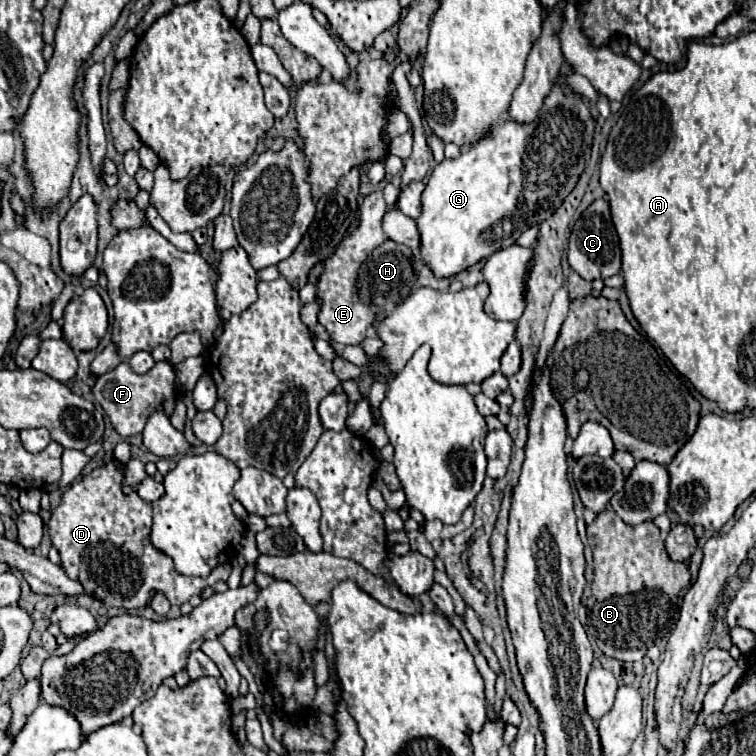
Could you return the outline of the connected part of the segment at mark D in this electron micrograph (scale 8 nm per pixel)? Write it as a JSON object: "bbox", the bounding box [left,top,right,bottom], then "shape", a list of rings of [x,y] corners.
{"bbox":[47,454,231,610],"shape":[[[107,454],[105,464],[85,474],[79,482],[73,482],[63,492],[61,504],[51,512],[51,520],[47,522],[51,544],[59,550],[61,566],[69,578],[81,580],[81,584],[89,588],[87,594],[103,600],[107,606],[121,606],[127,610],[149,606],[153,590],[165,592],[171,604],[181,606],[205,586],[213,586],[219,580],[227,582],[231,564],[215,568],[205,580],[177,576],[169,556],[157,552],[157,548],[149,544],[149,528],[153,522],[149,502],[137,496],[137,488],[125,496],[121,492],[121,482],[123,466]]]}

